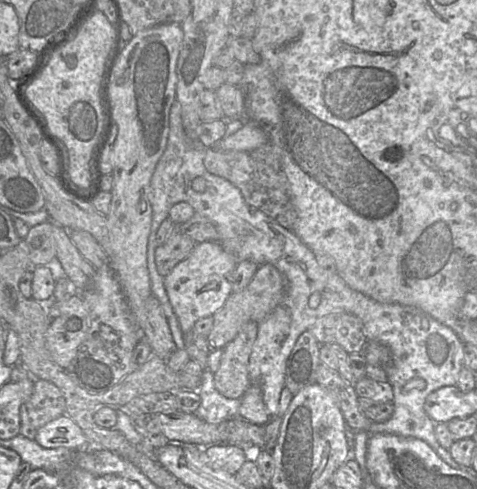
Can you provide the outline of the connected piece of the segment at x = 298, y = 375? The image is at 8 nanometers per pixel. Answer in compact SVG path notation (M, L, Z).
M303 332L287 360L285 380L286 387L292 395L305 387L318 383L320 359L320 342L311 332Z

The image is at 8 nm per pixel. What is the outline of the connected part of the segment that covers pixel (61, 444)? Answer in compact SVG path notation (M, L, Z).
M67 415L61 416L40 428L34 441L45 448L89 450L90 446L83 430Z

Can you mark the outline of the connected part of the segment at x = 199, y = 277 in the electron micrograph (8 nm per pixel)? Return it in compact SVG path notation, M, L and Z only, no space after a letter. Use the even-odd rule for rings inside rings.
M203 242L196 244L191 254L164 277L169 301L183 333L194 332L199 319L212 317L225 304L233 293L231 275L237 263L237 258L219 242Z

